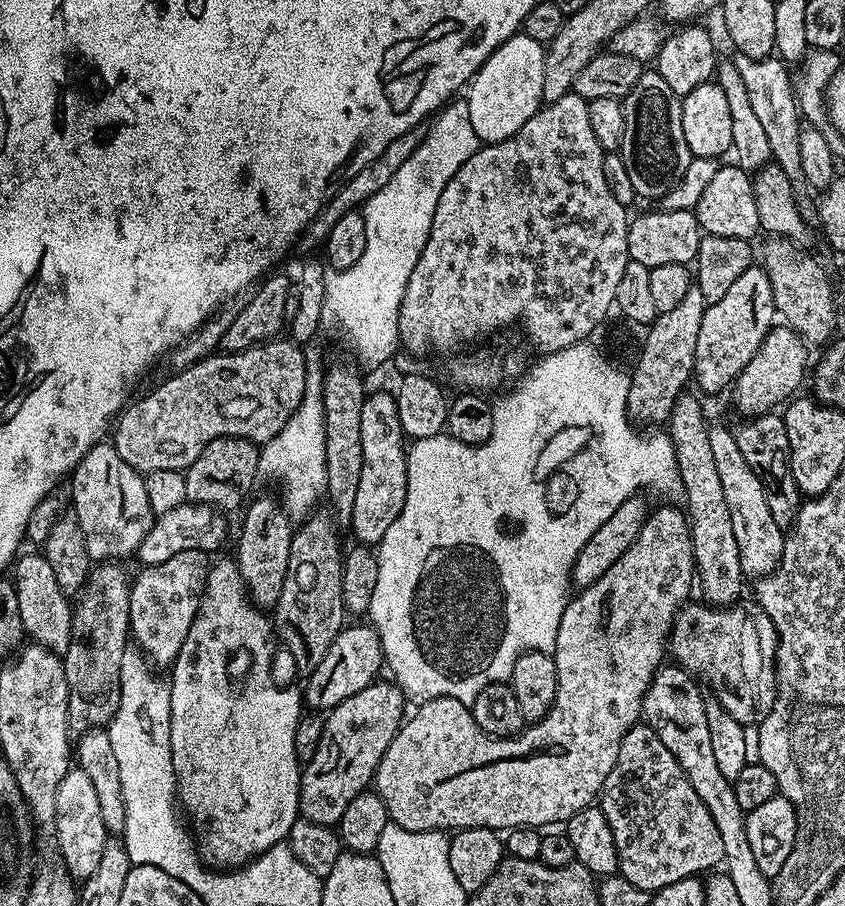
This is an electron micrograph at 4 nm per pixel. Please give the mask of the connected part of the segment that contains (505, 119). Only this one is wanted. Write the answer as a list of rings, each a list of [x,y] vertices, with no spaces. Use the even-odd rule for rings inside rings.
[[[513,38],[500,47],[484,65],[477,70],[466,88],[466,99],[470,110],[470,124],[474,126],[474,134],[484,144],[497,144],[522,130],[530,118],[540,111],[545,103],[544,98],[544,56],[516,56],[516,52],[536,52],[541,51],[542,45],[537,40],[527,38]]]

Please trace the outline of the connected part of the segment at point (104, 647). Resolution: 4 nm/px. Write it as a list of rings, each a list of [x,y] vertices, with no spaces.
[[[100,562],[89,571],[87,580],[84,581],[82,587],[79,589],[80,601],[75,601],[72,609],[72,626],[70,629],[70,641],[72,645],[68,648],[68,653],[63,653],[62,659],[64,662],[64,673],[66,674],[66,682],[68,683],[68,722],[69,725],[77,733],[87,732],[90,728],[103,728],[112,722],[113,716],[116,715],[118,706],[120,705],[120,674],[122,665],[120,663],[124,660],[124,639],[129,639],[130,633],[128,630],[128,589],[130,587],[129,577],[124,577],[124,572],[120,569],[121,565],[116,562]]]

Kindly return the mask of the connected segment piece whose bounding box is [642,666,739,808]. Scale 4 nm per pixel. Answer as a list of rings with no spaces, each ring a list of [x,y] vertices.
[[[661,667],[644,692],[643,719],[652,729],[661,749],[678,762],[690,786],[694,786],[698,798],[707,808],[716,808],[716,804],[724,804],[724,808],[739,808],[732,781],[725,778],[722,770],[718,770],[718,762],[714,762],[710,722],[706,718],[708,704],[700,693],[701,685],[683,668],[668,667]]]

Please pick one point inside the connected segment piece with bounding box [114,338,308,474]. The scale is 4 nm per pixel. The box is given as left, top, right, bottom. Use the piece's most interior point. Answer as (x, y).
(236, 394)

